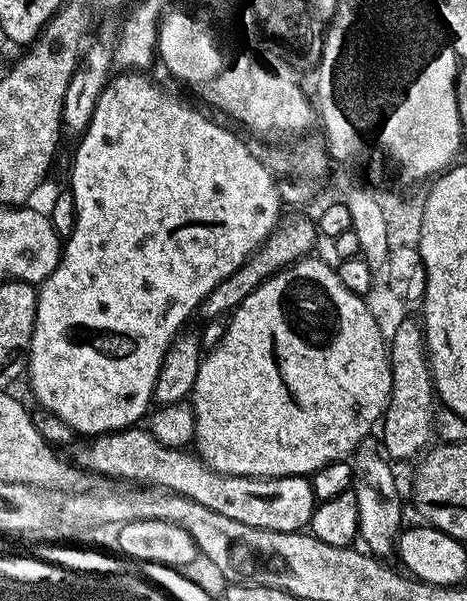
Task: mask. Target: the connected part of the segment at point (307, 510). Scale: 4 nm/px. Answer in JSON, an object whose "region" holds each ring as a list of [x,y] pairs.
{"region":[[[142,426],[93,437],[79,450],[78,460],[77,463],[87,473],[99,472],[102,476],[115,476],[118,480],[136,480],[177,496],[187,496],[200,502],[200,506],[208,506],[208,510],[216,514],[224,514],[224,518],[244,522],[244,526],[252,526],[256,530],[301,532],[309,529],[316,507],[314,486],[307,477],[226,476],[210,468],[193,451],[164,446]]]}

